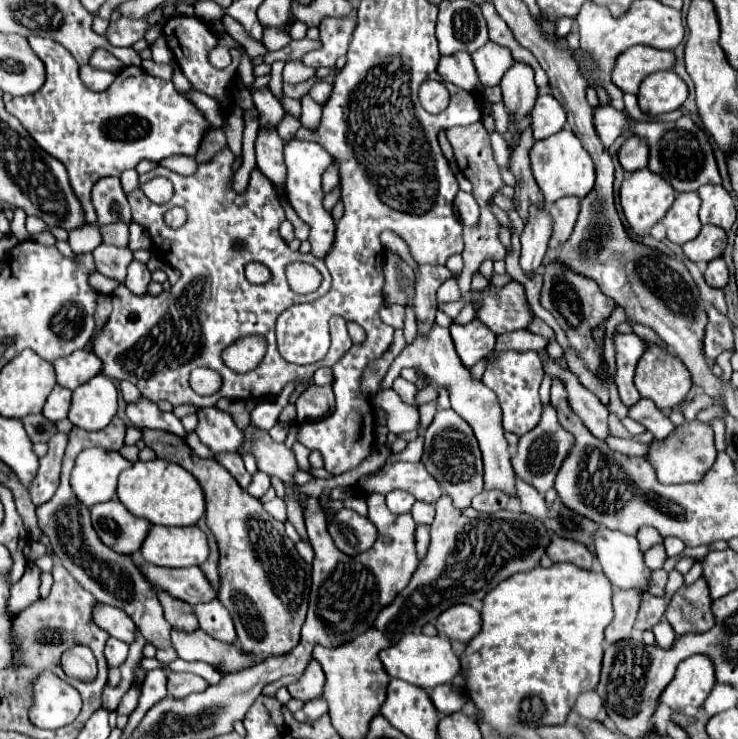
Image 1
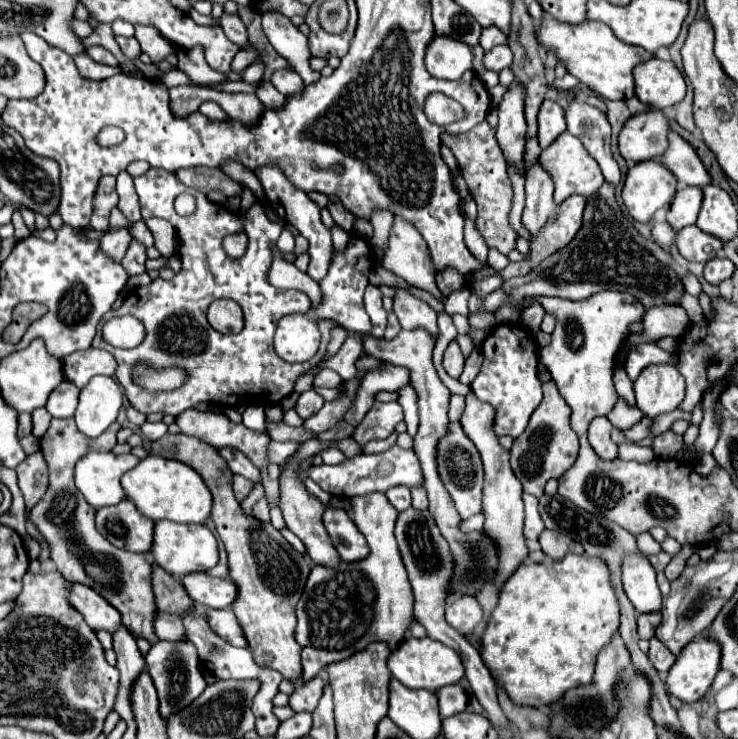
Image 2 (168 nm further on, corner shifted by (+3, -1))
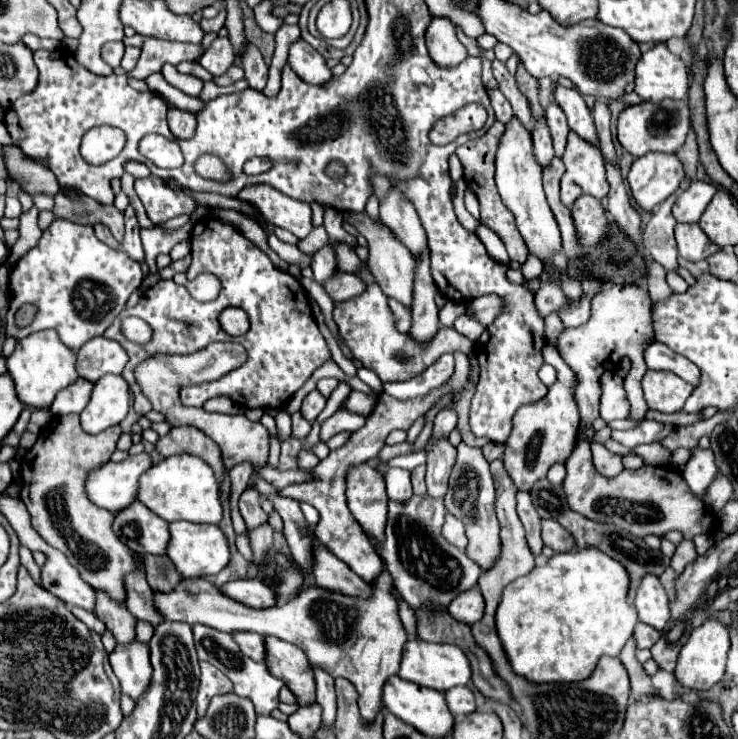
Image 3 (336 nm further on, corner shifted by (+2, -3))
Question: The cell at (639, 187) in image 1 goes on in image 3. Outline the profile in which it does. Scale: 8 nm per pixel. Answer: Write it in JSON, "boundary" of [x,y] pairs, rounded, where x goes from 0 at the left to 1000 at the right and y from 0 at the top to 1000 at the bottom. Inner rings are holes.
{"boundary":[[[873,208],[859,217],[851,235],[856,265],[873,284],[913,263],[924,241],[927,225],[916,208]]]}

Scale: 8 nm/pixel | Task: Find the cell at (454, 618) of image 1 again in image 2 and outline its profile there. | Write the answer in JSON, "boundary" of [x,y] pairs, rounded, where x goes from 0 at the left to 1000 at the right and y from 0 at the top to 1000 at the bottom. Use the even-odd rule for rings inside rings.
{"boundary":[[[625,806],[625,809],[606,817],[603,839],[622,858],[636,861],[636,858],[641,858],[644,847],[654,839],[654,825],[641,806]]]}

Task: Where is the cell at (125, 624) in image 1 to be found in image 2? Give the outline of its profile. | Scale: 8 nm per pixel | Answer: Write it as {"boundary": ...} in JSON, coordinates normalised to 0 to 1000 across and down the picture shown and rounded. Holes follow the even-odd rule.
{"boundary":[[[99,790],[96,796],[96,817],[112,831],[115,842],[131,855],[159,855],[164,850],[164,828],[153,823],[142,809],[137,809],[129,798],[112,790]]]}

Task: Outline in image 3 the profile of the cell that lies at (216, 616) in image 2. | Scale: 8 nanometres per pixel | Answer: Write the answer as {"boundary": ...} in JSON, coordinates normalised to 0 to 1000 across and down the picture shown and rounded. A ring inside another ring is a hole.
{"boundary":[[[325,855],[325,858],[314,858],[317,866],[322,869],[328,885],[333,885],[336,890],[347,893],[347,896],[358,896],[358,885],[360,885],[360,874],[358,874],[358,863],[352,858],[344,855]]]}

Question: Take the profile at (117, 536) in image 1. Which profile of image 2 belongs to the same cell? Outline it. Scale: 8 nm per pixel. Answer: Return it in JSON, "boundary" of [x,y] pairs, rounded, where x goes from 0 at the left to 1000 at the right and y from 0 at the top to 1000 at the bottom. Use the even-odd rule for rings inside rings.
{"boundary":[[[178,677],[134,687],[129,696],[129,712],[164,744],[202,747],[207,736],[207,704],[196,701]]]}

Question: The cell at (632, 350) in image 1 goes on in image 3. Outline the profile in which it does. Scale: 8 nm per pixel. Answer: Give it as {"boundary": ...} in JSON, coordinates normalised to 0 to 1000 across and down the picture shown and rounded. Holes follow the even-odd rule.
{"boundary":[[[883,463],[873,479],[881,501],[908,501],[919,506],[924,514],[938,520],[940,525],[949,520],[949,501],[940,490],[927,482],[919,482],[913,474],[900,468],[897,463]]]}

